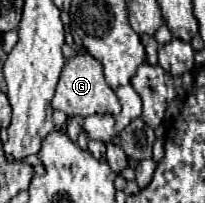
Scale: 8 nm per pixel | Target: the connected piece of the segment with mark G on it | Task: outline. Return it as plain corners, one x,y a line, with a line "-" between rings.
89,54
73,56
65,62
51,106
53,106
53,110
65,112
69,118
91,116
91,114
119,114
121,112
121,106
119,106
115,92
107,86
105,78
103,78
101,64

